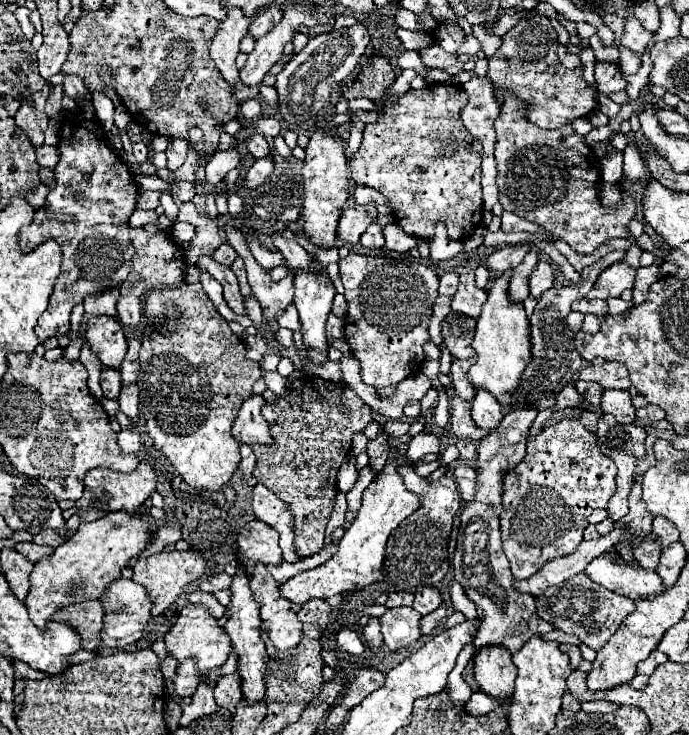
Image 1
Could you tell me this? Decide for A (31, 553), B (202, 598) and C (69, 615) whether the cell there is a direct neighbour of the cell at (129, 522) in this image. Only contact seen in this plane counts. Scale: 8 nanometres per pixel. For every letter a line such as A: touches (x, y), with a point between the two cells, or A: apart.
A: touches (45, 556)
B: apart
C: touches (72, 603)

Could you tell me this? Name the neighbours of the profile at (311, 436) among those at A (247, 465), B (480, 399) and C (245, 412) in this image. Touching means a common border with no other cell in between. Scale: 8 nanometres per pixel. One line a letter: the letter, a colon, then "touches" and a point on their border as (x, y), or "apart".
A: touches (254, 458)
B: apart
C: touches (268, 428)

